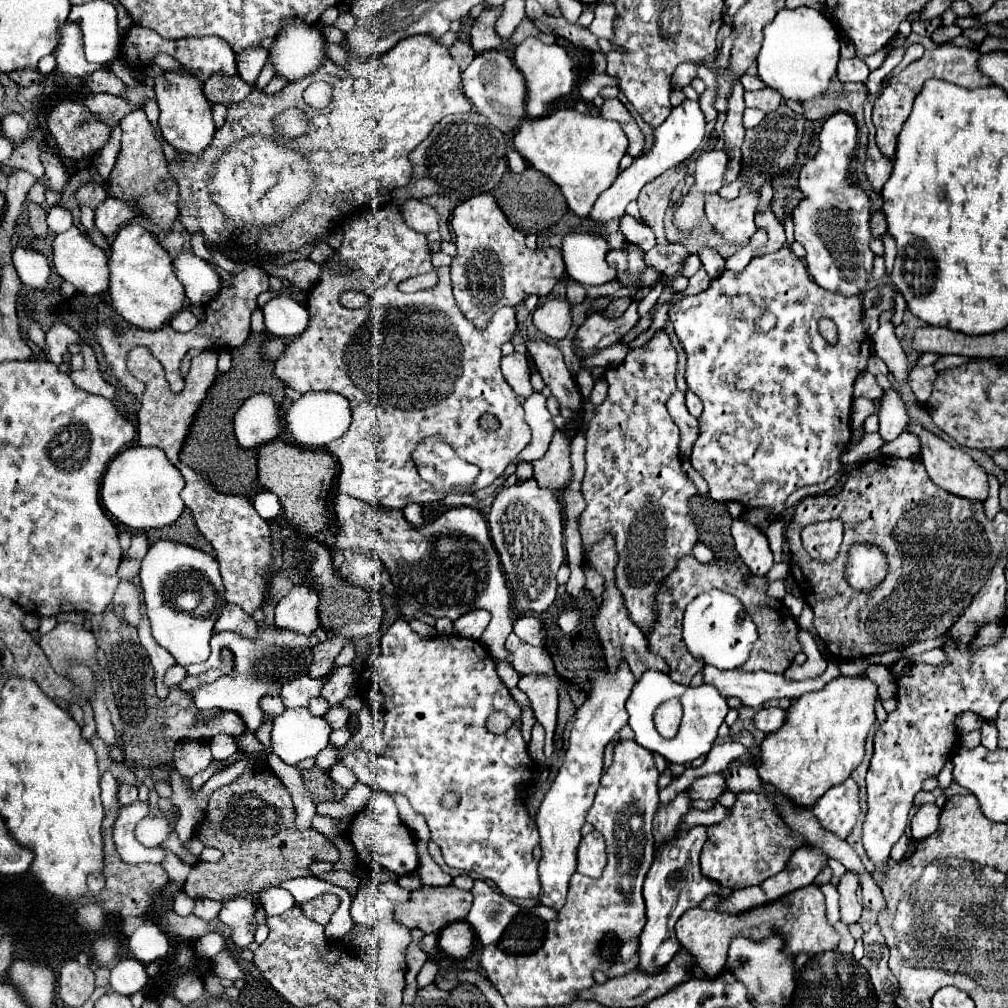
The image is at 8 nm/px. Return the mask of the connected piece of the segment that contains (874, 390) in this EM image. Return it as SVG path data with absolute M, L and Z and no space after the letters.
M866 371L866 381L854 383L854 397L866 397L872 401L878 401L882 397L882 387L878 385L876 377Z

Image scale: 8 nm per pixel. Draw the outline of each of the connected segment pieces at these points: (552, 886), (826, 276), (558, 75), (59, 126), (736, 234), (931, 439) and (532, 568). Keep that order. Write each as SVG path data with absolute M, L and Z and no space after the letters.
M620 663L618 671L610 675L608 671L594 669L590 673L592 689L584 701L584 705L576 713L576 721L570 733L570 747L566 751L564 765L560 767L552 787L544 795L540 809L536 813L536 823L538 823L538 833L540 833L540 847L542 847L542 859L540 859L540 881L542 881L542 891L540 891L540 905L552 907L558 911L566 903L566 893L568 893L568 883L570 877L576 871L576 851L578 843L582 839L580 829L586 823L586 811L592 805L596 787L600 785L600 775L604 773L602 767L602 755L604 747L616 739L618 731L628 723L628 713L626 713L626 699L634 687L634 677L628 669L626 663Z
M834 113L828 117L822 125L822 131L818 135L820 149L816 157L806 161L800 169L800 191L804 193L802 203L794 209L794 239L804 245L806 249L806 269L812 275L812 279L830 293L842 293L842 295L860 295L868 281L872 279L872 261L874 253L870 251L868 243L872 239L870 235L870 199L868 195L848 183L848 167L854 157L854 149L858 145L858 129L850 115L846 113Z
M530 35L526 37L514 51L514 65L518 71L524 73L524 79L528 83L528 117L544 117L548 107L568 95L574 85L575 75L573 62L566 51L560 45L544 45L538 37Z
M64 101L64 103L56 105L54 111L48 117L48 129L50 129L50 133L56 141L56 147L58 147L60 155L68 157L68 159L82 159L84 155L98 153L110 137L110 129L102 121L94 119L84 109L82 101Z
M748 183L740 189L740 195L734 201L726 201L718 193L704 195L706 217L714 231L728 243L746 243L756 233L754 213L758 203L760 193L752 191Z
M916 421L910 423L910 429L912 429L912 433L918 435L920 441L922 441L922 451L924 451L924 455L920 453L922 463L924 463L924 467L926 467L930 479L932 479L938 487L942 487L944 491L948 491L948 493L952 493L952 495L970 499L970 501L986 501L986 499L988 499L988 477L986 477L984 469L982 469L970 455L966 455L966 453L960 451L960 449L950 447L946 441L942 441L942 439L936 437L934 433L926 431L926 429L924 429L920 423L916 423Z
M528 479L524 483L516 483L512 487L504 487L496 499L492 501L492 509L488 513L488 531L490 539L500 555L500 559L508 559L508 581L514 591L520 591L516 595L516 619L518 611L532 611L542 613L546 611L554 599L556 599L556 573L560 565L564 563L564 535L562 535L562 505L558 497L550 489L544 489L536 483L536 479Z

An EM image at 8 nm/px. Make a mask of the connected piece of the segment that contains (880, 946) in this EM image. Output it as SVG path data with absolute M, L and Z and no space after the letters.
M874 925L870 931L866 931L862 941L866 953L860 963L872 977L872 983L878 987L876 989L878 997L882 997L884 1003L894 1003L898 995L898 985L896 985L896 977L888 967L888 945L880 933L880 927Z

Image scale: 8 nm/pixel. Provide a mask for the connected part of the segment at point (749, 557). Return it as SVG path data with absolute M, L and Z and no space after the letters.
M740 517L734 519L732 537L736 541L736 551L742 563L752 571L752 575L766 575L772 569L772 551L768 547L768 539L764 539L762 531Z

